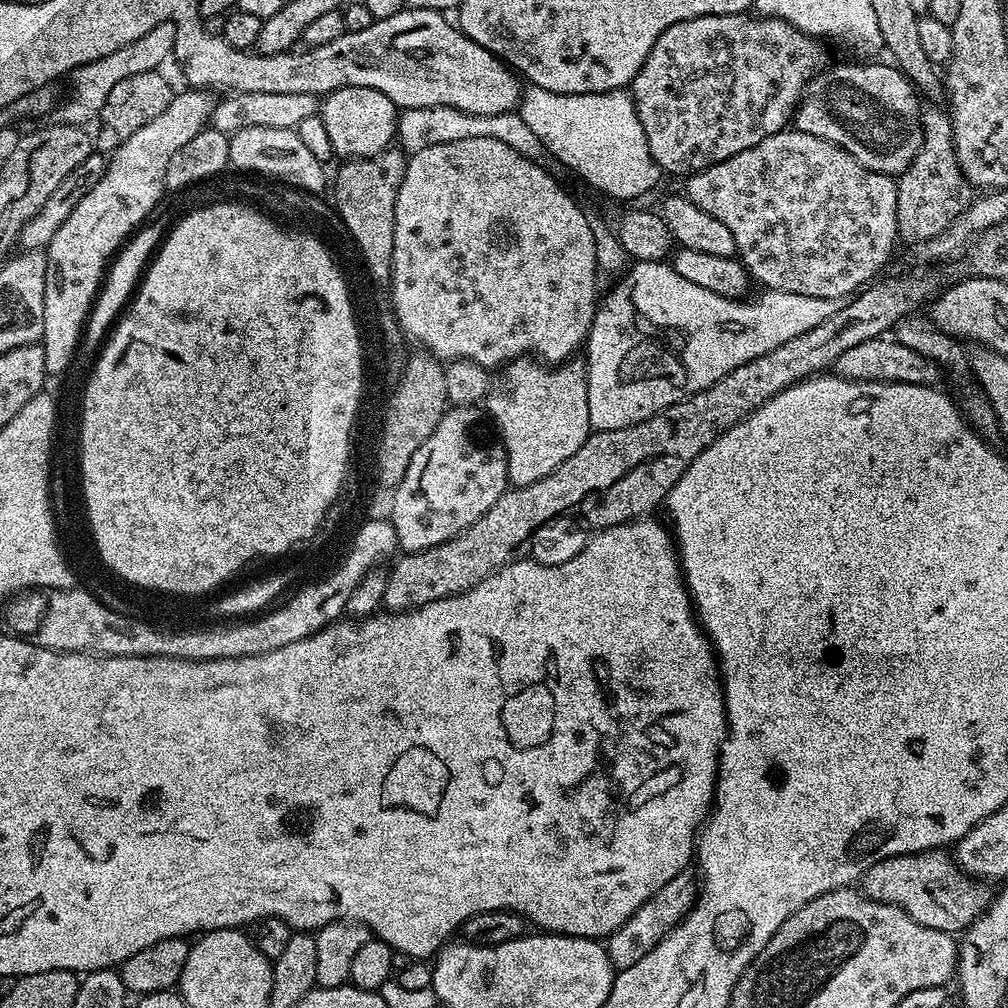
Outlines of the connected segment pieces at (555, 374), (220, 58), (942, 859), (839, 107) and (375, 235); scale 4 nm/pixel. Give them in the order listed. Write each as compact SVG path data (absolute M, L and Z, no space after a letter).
M536 358L511 360L495 373L488 385L486 412L504 446L504 456L508 459L508 483L521 488L530 486L530 482L538 482L538 478L546 478L570 454L578 451L578 446L586 442L594 429L590 422L590 398L588 397L588 373L583 359L573 358L563 364L549 366Z
M199 3L194 5L193 8L186 9L183 16L166 16L163 20L174 22L175 24L175 46L172 56L174 60L177 60L185 78L190 82L189 85L191 87L203 88L205 90L217 90L216 88L218 88L222 90L221 92L231 93L312 94L315 96L325 96L334 91L334 89L362 86L363 88L376 89L380 93L384 93L386 97L390 98L390 100L402 110L405 108L429 108L430 106L448 105L451 108L460 109L463 112L472 113L475 116L489 116L490 114L515 111L522 98L522 84L515 76L515 73L508 68L499 57L493 55L492 52L486 50L484 47L478 46L476 42L461 32L459 27L456 27L453 23L451 25L443 16L445 15L437 9L407 7L399 11L398 14L394 14L391 18L373 21L366 30L345 32L341 38L334 38L333 41L326 42L323 46L314 48L309 47L304 53L289 50L287 52L275 52L273 55L266 55L261 52L253 52L250 50L247 52L238 51L238 49L226 43L223 37L211 35L203 24Z
M931 848L928 852L891 856L882 862L874 862L874 866L864 871L858 884L869 900L893 904L896 908L901 908L907 916L914 918L914 922L927 928L953 934L963 933L964 929L973 924L976 917L987 908L990 899L990 892L984 889L987 887L983 883L966 878L964 873L957 868L955 859L947 851L938 848Z
M840 64L837 68L828 66L817 72L805 86L804 97L796 107L795 131L834 142L834 146L846 150L846 154L866 166L866 170L884 172L891 177L905 172L924 141L924 125L920 122L922 104L908 77L899 68L888 64Z
M389 146L373 156L348 158L336 172L334 207L344 223L343 231L356 239L362 264L371 264L377 274L391 273L394 254L394 206L398 186L406 178L408 156L399 147Z

